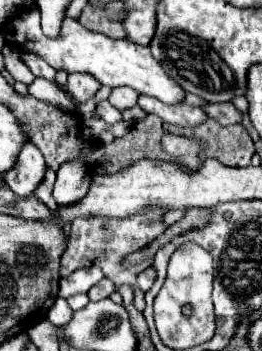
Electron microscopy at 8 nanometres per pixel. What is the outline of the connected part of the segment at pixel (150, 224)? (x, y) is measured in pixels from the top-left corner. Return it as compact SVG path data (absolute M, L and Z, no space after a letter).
M150 209L146 213L138 213L136 217L130 217L130 219L74 219L72 231L70 231L70 243L68 243L68 247L62 255L62 263L60 263L60 277L68 277L76 269L90 267L90 265L102 267L102 271L114 283L122 283L128 273L136 277L140 271L150 267L152 261L144 261L140 267L132 267L132 269L124 269L120 265L120 261L124 255L144 247L148 241L152 241L160 235L160 231L164 229L164 225L160 221L162 215L164 215L164 211Z

